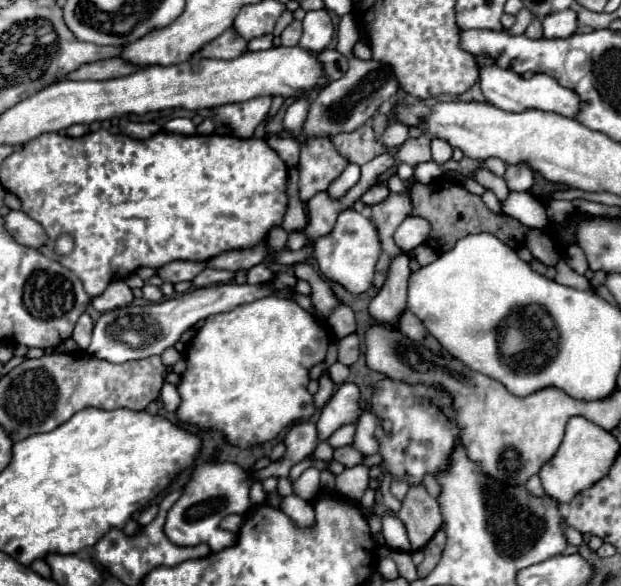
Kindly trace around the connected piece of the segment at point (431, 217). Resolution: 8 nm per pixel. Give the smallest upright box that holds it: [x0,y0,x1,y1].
[411,180,527,254]

